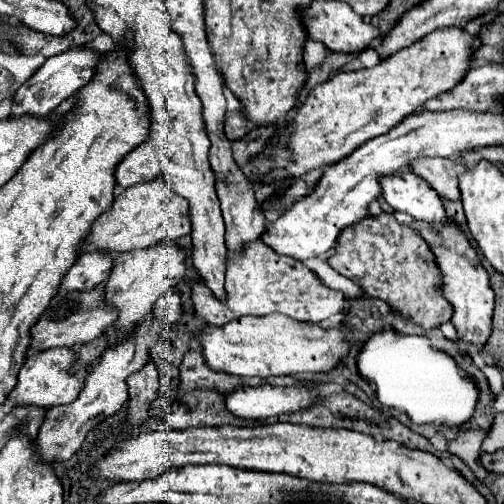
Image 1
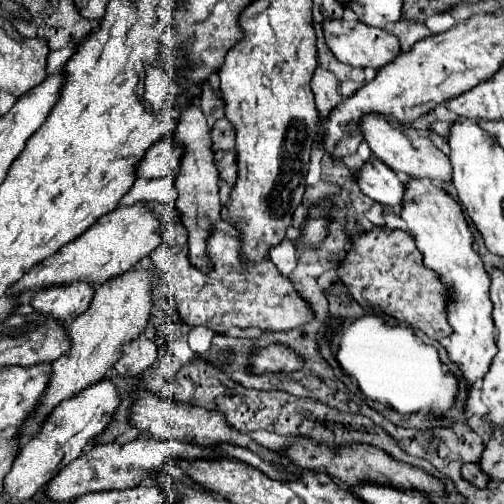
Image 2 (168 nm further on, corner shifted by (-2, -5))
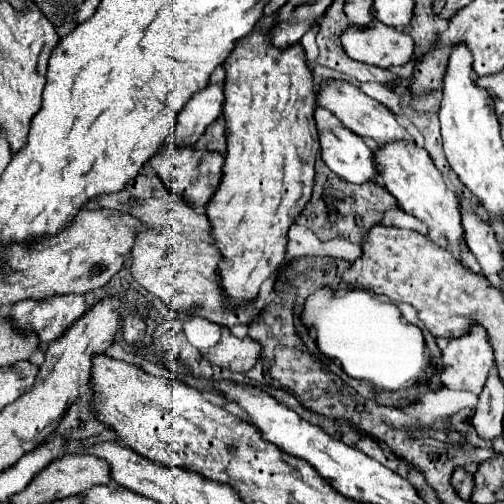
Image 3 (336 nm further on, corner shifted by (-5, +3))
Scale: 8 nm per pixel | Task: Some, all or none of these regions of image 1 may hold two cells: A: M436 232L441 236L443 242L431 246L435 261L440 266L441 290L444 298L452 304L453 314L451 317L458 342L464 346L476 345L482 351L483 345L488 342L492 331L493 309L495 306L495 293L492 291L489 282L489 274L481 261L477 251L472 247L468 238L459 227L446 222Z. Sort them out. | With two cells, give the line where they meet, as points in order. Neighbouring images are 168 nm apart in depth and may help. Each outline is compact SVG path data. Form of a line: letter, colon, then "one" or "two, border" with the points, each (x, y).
A: one

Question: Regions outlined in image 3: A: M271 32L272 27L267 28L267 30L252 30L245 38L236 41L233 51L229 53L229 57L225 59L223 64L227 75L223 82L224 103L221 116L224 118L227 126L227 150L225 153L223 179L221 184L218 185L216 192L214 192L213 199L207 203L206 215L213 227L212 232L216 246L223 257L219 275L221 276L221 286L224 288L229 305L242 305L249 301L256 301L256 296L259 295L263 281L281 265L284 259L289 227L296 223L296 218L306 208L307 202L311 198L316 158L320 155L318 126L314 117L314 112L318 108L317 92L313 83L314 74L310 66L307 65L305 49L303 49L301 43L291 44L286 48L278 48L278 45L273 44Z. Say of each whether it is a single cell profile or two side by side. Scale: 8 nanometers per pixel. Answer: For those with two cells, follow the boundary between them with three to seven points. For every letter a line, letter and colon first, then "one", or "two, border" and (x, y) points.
A: one

